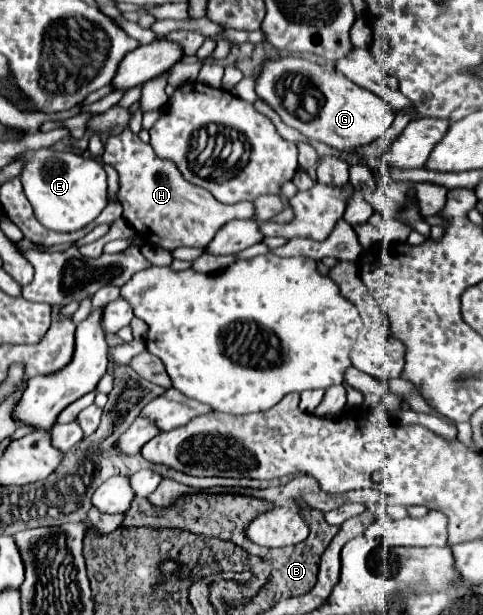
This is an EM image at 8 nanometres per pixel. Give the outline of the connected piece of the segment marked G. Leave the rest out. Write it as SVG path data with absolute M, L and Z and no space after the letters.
M299 57L267 59L259 69L255 91L281 115L283 123L309 139L317 139L349 155L357 155L361 145L379 139L395 119L395 113L379 95L361 89L341 73L325 71L315 61Z

